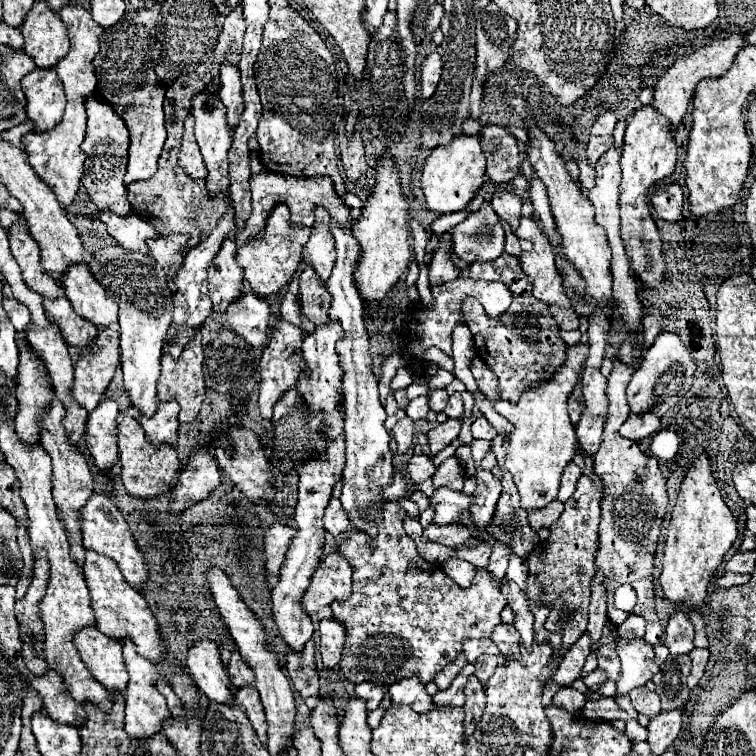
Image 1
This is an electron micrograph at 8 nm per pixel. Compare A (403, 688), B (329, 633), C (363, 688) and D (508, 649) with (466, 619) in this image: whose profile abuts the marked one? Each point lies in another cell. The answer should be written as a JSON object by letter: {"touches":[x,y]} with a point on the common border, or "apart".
{"A":{"touches":[408,677]},"B":{"touches":[344,639]},"C":{"touches":[370,682]},"D":{"touches":[493,629]}}

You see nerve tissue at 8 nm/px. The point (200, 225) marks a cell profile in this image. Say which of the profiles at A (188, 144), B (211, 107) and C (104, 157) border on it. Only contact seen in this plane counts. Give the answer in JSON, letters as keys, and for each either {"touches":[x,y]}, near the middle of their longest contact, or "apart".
{"A":{"touches":[178,153]},"B":{"touches":[207,194]},"C":{"touches":[128,201]}}

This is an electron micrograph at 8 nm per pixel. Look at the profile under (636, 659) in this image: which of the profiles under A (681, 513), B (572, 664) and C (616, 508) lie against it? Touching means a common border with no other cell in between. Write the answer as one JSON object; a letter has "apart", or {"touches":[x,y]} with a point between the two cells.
{"A":"apart","B":"apart","C":{"touches":[644,627]}}

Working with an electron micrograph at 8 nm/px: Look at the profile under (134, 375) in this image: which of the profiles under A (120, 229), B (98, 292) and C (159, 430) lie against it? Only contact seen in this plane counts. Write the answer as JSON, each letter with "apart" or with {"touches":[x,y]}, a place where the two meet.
{"A":{"touches":[112,237]},"B":{"touches":[105,291]},"C":{"touches":[154,413]}}

